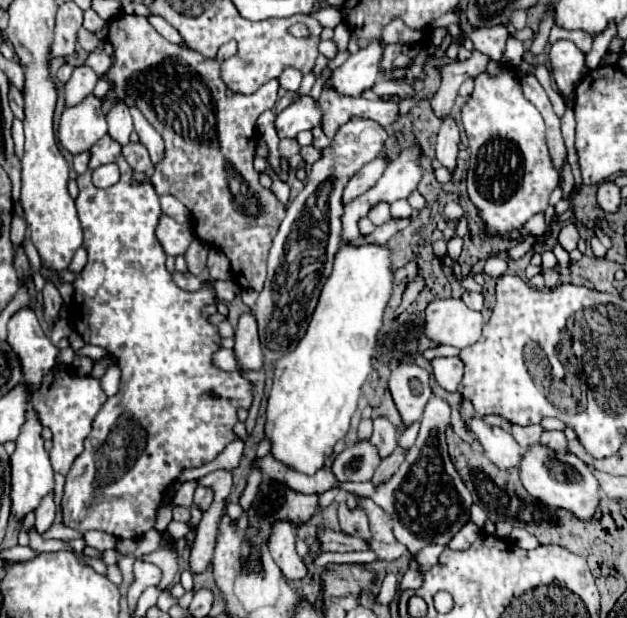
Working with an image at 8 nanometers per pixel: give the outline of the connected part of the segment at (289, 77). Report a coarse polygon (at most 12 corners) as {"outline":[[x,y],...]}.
{"outline":[[285,68],[279,84],[285,90],[297,90],[303,74],[297,68]]}

